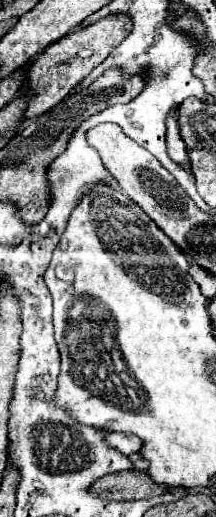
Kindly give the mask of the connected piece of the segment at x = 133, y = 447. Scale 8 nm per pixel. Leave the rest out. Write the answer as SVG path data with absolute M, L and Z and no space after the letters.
M108 433L106 441L124 455L140 453L140 447L142 447L140 439L136 439L136 435L128 435L128 433Z

